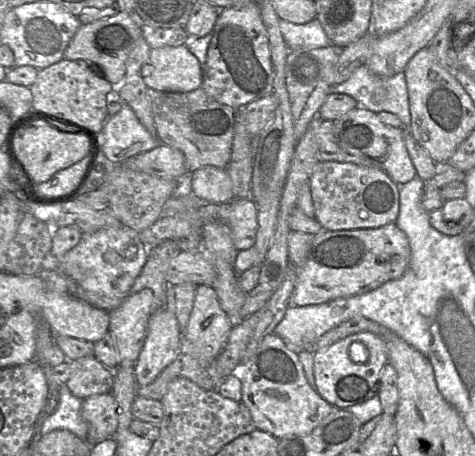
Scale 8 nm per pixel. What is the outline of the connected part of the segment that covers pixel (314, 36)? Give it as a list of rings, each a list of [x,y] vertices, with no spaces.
[[[317,18],[305,24],[294,24],[281,19],[279,28],[289,50],[323,48],[331,44]]]

